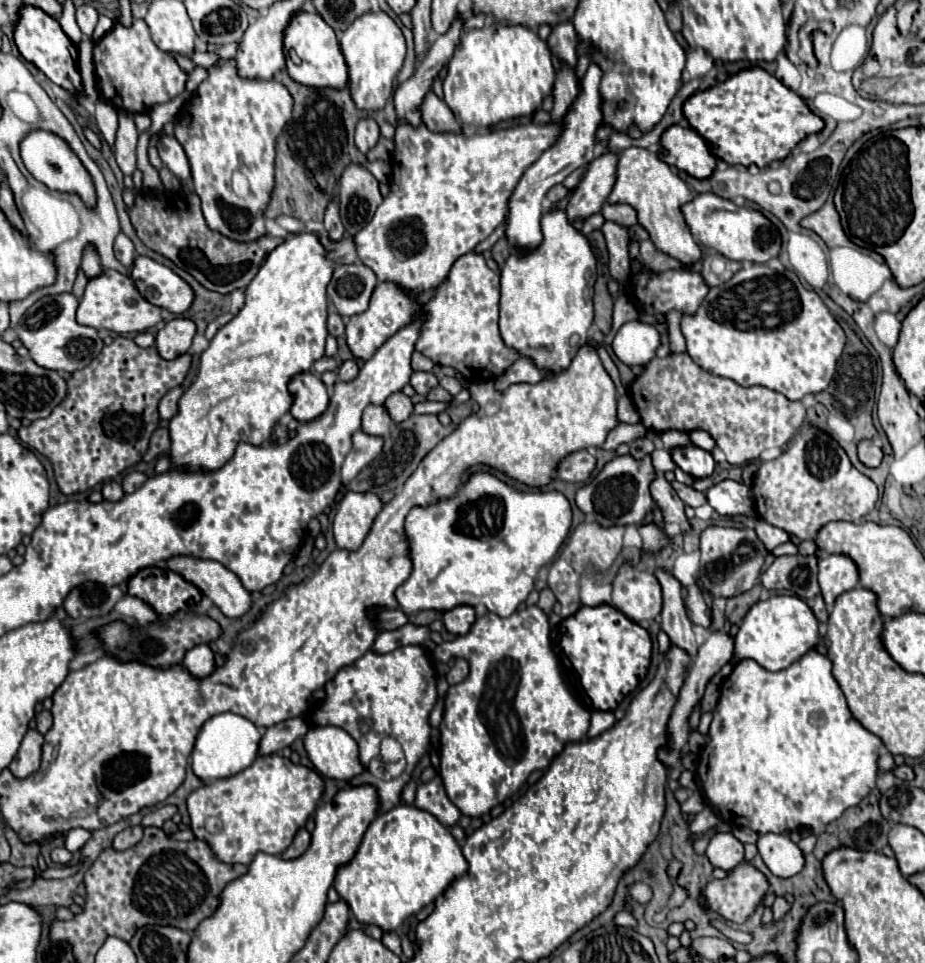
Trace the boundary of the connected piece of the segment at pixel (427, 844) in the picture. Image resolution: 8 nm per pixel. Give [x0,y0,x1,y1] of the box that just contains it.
[333,804,465,932]

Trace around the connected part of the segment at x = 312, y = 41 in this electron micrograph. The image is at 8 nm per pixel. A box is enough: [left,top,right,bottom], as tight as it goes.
[283,12,347,86]

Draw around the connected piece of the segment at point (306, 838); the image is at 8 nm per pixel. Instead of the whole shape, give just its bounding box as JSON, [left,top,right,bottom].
[281,828,311,858]

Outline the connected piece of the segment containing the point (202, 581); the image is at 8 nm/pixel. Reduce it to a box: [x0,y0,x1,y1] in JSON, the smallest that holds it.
[167,556,251,618]

